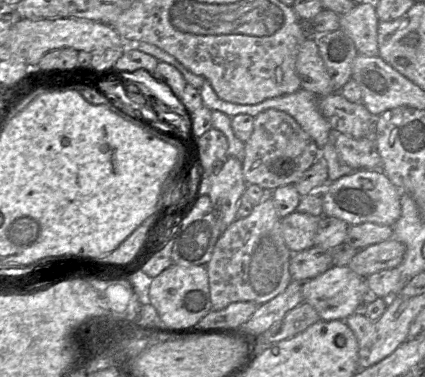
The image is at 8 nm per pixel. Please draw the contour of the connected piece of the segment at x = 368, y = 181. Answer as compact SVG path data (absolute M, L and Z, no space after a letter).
M356 170L327 183L323 197L323 215L335 217L350 225L375 223L393 226L401 215L401 191L381 170Z

